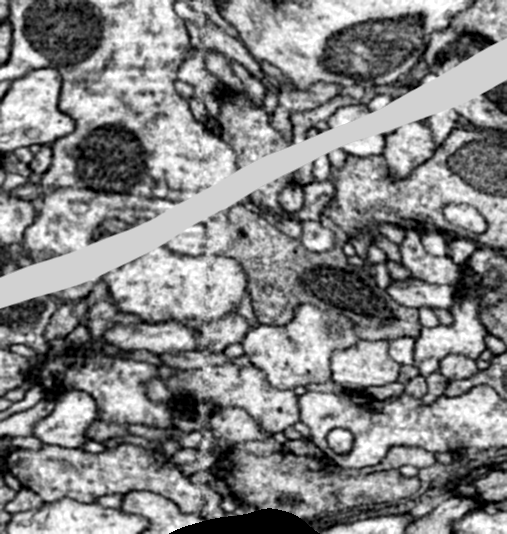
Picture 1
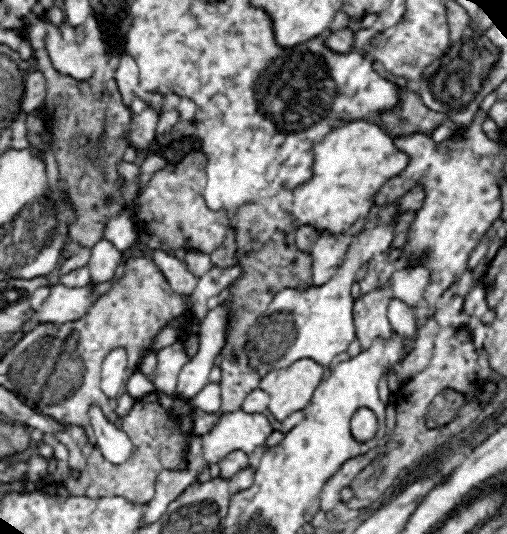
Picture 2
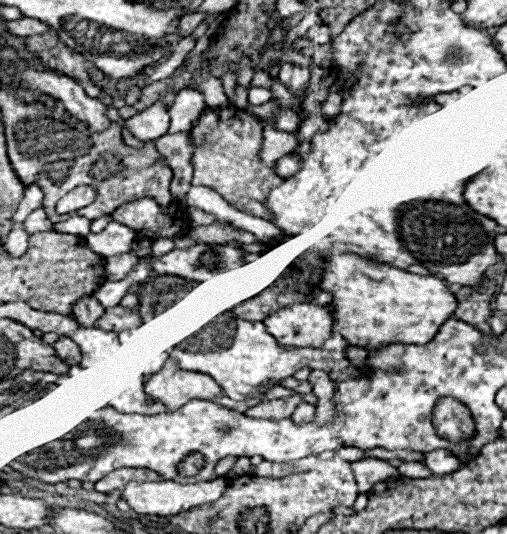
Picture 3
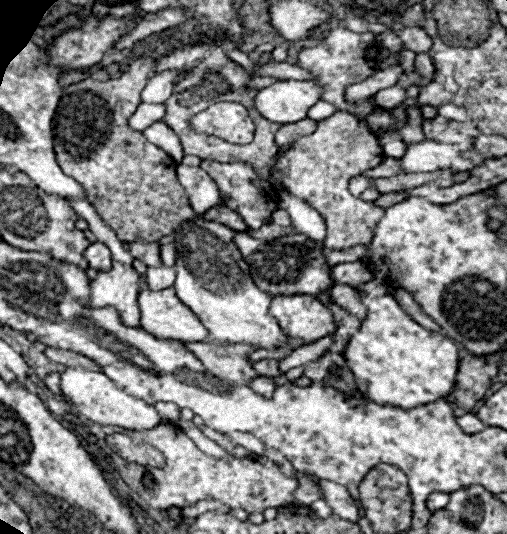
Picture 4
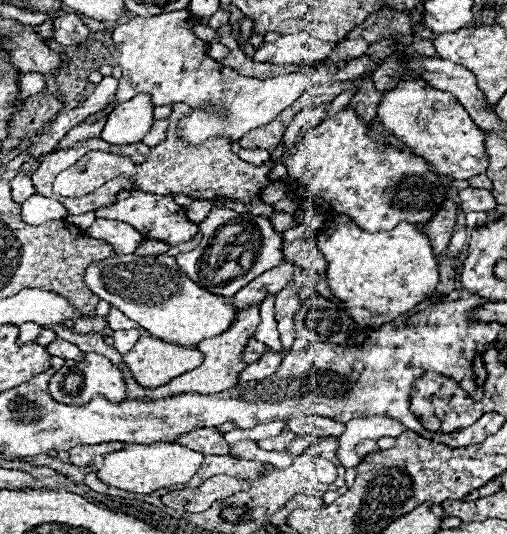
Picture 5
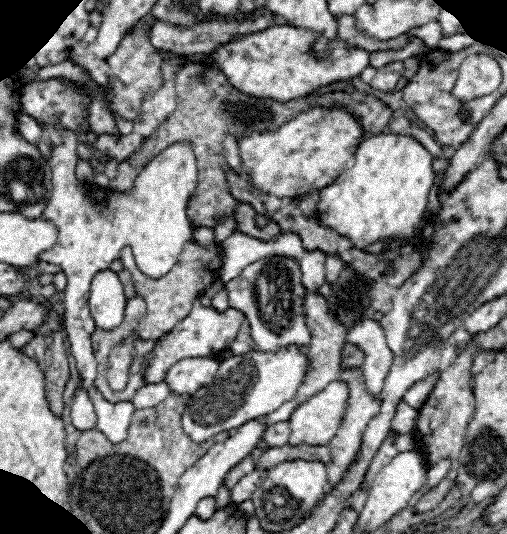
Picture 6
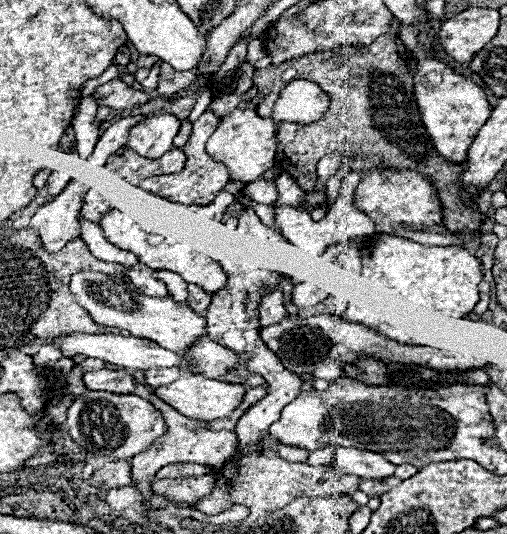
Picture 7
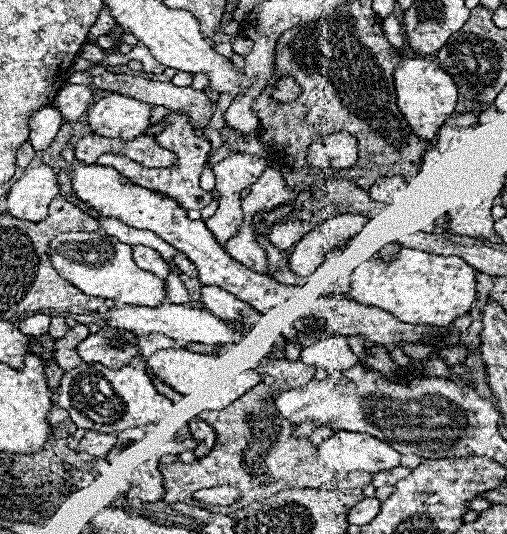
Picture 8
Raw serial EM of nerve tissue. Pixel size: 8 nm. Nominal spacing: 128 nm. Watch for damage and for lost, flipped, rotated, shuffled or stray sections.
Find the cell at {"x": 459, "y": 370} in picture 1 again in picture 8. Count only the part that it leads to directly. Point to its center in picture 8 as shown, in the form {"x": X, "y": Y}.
{"x": 114, "y": 349}

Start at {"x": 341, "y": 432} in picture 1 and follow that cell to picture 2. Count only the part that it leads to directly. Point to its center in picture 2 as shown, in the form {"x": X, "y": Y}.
{"x": 364, "y": 423}

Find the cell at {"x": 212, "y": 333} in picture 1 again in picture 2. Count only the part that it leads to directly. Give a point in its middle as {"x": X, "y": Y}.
{"x": 327, "y": 253}

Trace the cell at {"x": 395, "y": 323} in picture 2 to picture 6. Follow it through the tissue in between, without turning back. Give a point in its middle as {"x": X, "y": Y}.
{"x": 369, "y": 334}

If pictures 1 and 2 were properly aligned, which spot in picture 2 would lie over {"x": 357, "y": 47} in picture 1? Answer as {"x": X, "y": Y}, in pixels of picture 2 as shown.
{"x": 49, "y": 212}

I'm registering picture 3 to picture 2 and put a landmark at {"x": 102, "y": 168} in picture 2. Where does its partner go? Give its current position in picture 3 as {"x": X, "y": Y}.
{"x": 233, "y": 76}

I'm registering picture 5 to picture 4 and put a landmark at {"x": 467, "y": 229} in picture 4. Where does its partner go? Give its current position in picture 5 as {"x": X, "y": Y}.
{"x": 358, "y": 130}

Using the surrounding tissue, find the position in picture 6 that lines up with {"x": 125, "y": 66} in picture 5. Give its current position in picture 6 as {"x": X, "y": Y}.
{"x": 63, "y": 264}

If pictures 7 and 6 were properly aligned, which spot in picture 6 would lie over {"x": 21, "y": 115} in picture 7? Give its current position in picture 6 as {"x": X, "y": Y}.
{"x": 1, "y": 394}

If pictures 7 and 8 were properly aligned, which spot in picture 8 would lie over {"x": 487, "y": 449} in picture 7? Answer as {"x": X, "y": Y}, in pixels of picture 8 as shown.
{"x": 490, "y": 439}

